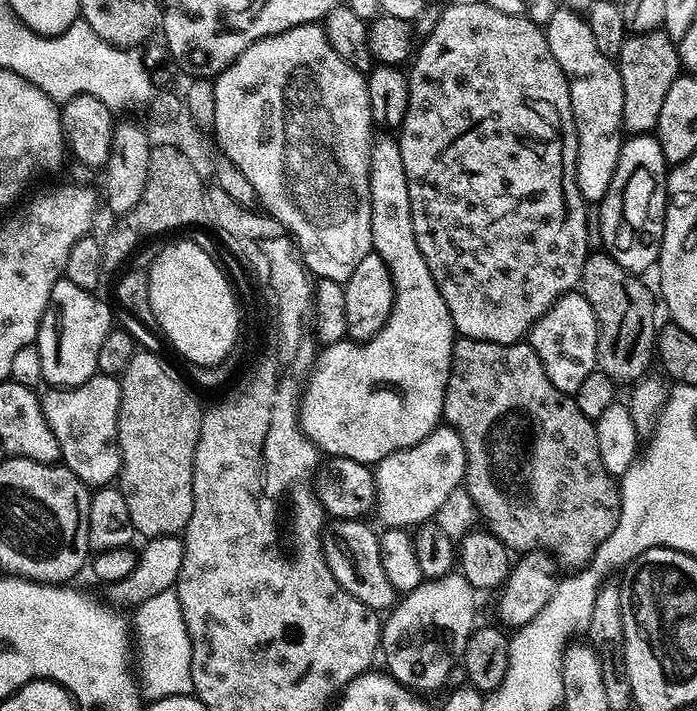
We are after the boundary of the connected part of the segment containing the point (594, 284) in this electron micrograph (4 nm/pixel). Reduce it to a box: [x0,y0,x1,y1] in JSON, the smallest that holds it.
[578,250,656,382]

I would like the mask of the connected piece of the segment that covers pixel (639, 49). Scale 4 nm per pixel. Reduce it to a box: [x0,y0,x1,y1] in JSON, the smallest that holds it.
[618,30,681,134]

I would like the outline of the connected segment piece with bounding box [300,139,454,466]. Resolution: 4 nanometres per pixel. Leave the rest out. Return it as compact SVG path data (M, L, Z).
M377 139L370 150L370 214L372 215L370 218L372 251L378 253L382 262L386 262L386 266L390 270L390 278L396 283L396 301L386 326L382 326L382 330L378 330L378 334L374 334L374 338L363 342L345 338L336 344L330 344L319 349L315 365L307 377L306 387L302 393L300 426L321 453L327 454L329 457L341 456L342 458L350 458L354 462L375 466L390 454L400 452L404 448L413 448L418 442L425 440L441 423L444 415L444 395L446 394L448 379L452 373L454 329L450 318L450 310L438 290L438 282L434 282L434 274L430 274L430 266L426 266L426 258L422 258L422 250L418 250L418 238L414 238L414 222L410 214L410 186L406 186L406 170L402 170L402 150L395 139Z

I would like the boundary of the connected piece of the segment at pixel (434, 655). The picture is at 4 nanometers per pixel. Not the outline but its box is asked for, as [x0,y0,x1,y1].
[380,574,477,694]

